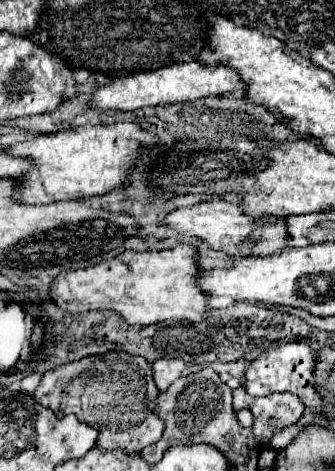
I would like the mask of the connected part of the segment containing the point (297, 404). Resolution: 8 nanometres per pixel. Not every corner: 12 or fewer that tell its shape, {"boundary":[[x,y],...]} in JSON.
{"boundary":[[291,393],[233,395],[233,409],[251,409],[255,439],[295,423],[303,403]]}

